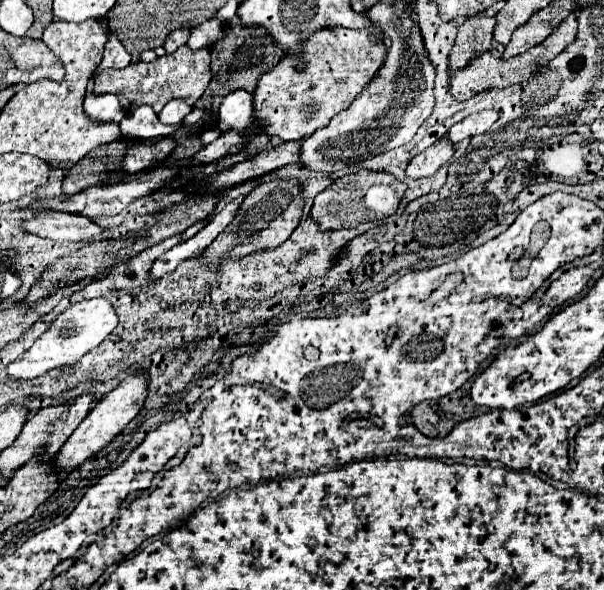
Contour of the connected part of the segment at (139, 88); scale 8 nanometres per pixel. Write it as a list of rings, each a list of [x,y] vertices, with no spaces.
[[[182,45],[174,53],[158,57],[152,63],[140,61],[124,69],[104,69],[94,79],[94,95],[104,95],[104,93],[116,95],[124,113],[132,113],[142,105],[150,105],[156,113],[160,113],[170,99],[182,99],[188,105],[194,105],[194,101],[198,101],[198,97],[202,97],[202,93],[206,91],[208,83],[210,83],[208,49],[192,51],[186,45]]]

